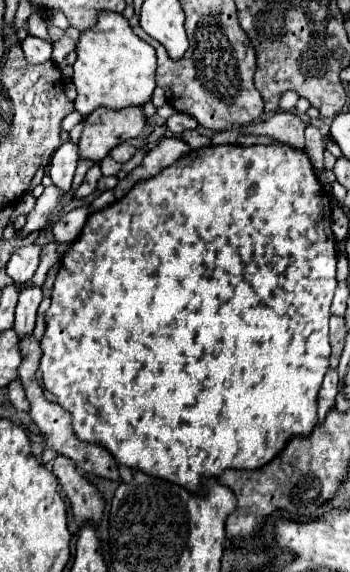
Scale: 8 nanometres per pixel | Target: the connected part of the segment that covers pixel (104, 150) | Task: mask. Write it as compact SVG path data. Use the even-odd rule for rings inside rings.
M98 108L86 118L80 138L82 142L78 142L78 156L98 164L114 146L140 136L144 124L142 108L126 108L118 112Z

